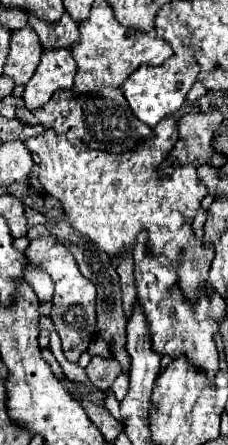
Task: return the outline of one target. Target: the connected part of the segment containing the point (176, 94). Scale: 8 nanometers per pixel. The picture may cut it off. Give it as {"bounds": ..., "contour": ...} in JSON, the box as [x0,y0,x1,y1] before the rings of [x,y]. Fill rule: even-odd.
{"bounds":[122,55,200,127],"contour":[[[172,55],[168,61],[164,61],[162,65],[158,67],[152,67],[152,65],[140,65],[122,85],[122,93],[130,105],[130,109],[134,111],[134,115],[150,125],[150,127],[156,127],[158,121],[166,119],[168,115],[176,113],[182,103],[186,101],[186,93],[192,89],[192,85],[198,81],[198,73],[200,73],[200,67],[194,59],[182,59],[182,57],[176,57]]]}

